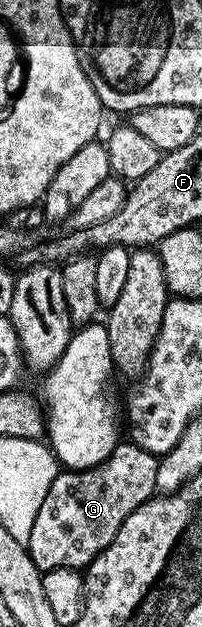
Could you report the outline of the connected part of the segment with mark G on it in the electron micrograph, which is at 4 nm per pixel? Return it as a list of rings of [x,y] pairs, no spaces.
[[[118,443],[115,451],[111,451],[111,455],[95,467],[58,472],[57,478],[51,483],[51,491],[47,491],[47,499],[43,499],[43,507],[39,507],[39,515],[35,515],[27,542],[29,557],[35,567],[46,573],[56,569],[81,571],[90,565],[113,542],[127,517],[158,492],[157,462],[154,454],[143,451],[138,445]]]

